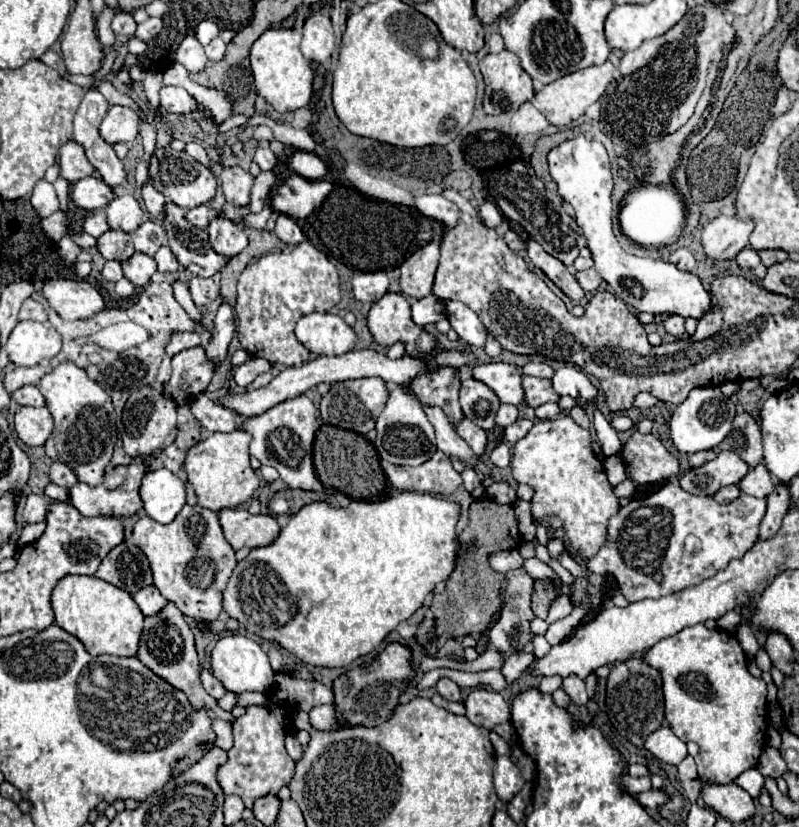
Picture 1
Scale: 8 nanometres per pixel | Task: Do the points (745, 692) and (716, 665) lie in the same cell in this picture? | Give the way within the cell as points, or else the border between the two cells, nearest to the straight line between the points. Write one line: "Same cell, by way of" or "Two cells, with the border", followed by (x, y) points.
Same cell, by way of (728, 689)

